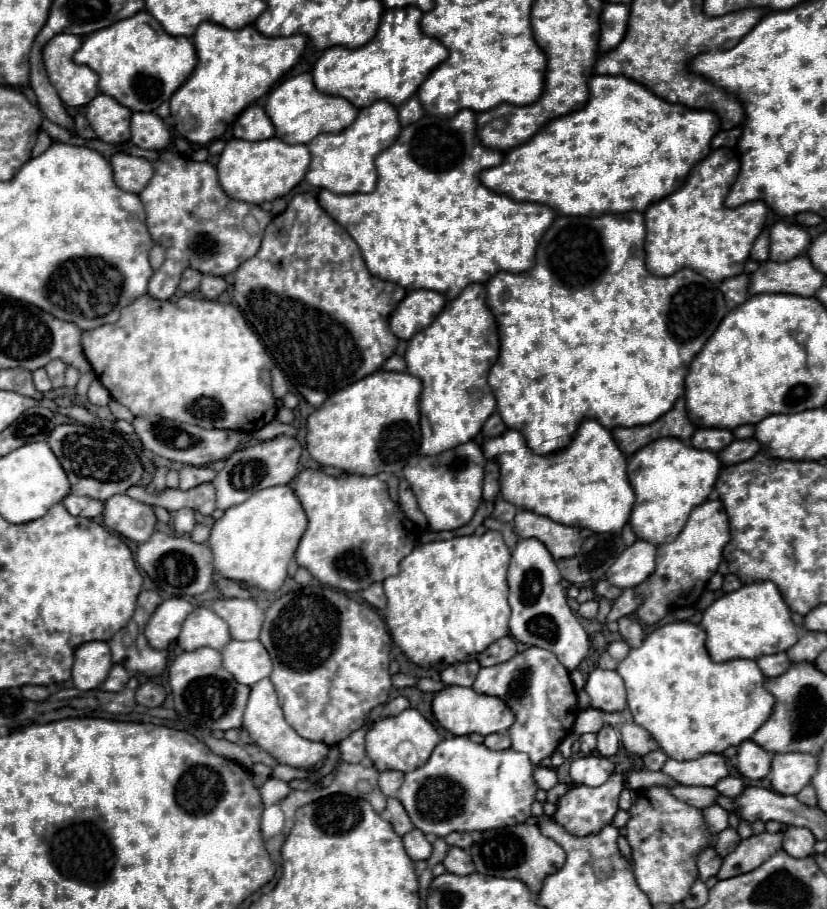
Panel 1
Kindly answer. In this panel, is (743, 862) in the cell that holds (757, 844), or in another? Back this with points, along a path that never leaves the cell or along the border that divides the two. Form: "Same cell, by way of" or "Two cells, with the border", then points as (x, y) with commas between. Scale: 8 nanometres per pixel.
Same cell, by way of (751, 854)

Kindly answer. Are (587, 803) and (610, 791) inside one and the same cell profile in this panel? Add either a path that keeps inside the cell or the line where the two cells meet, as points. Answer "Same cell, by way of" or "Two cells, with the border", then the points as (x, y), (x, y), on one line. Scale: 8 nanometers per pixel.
Same cell, by way of (597, 795)

